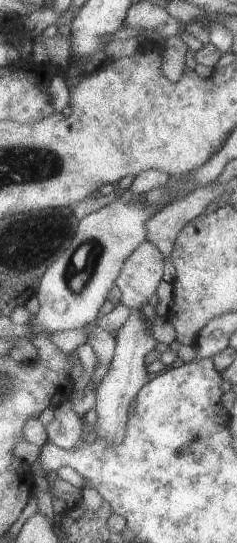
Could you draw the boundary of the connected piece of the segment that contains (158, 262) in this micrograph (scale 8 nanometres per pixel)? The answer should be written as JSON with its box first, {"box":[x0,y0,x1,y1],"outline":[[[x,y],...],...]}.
{"box":[116,239,165,310],"outline":[[[149,239],[145,240],[126,259],[126,265],[116,285],[122,291],[122,303],[130,309],[141,310],[157,293],[165,271],[164,253]]]}

